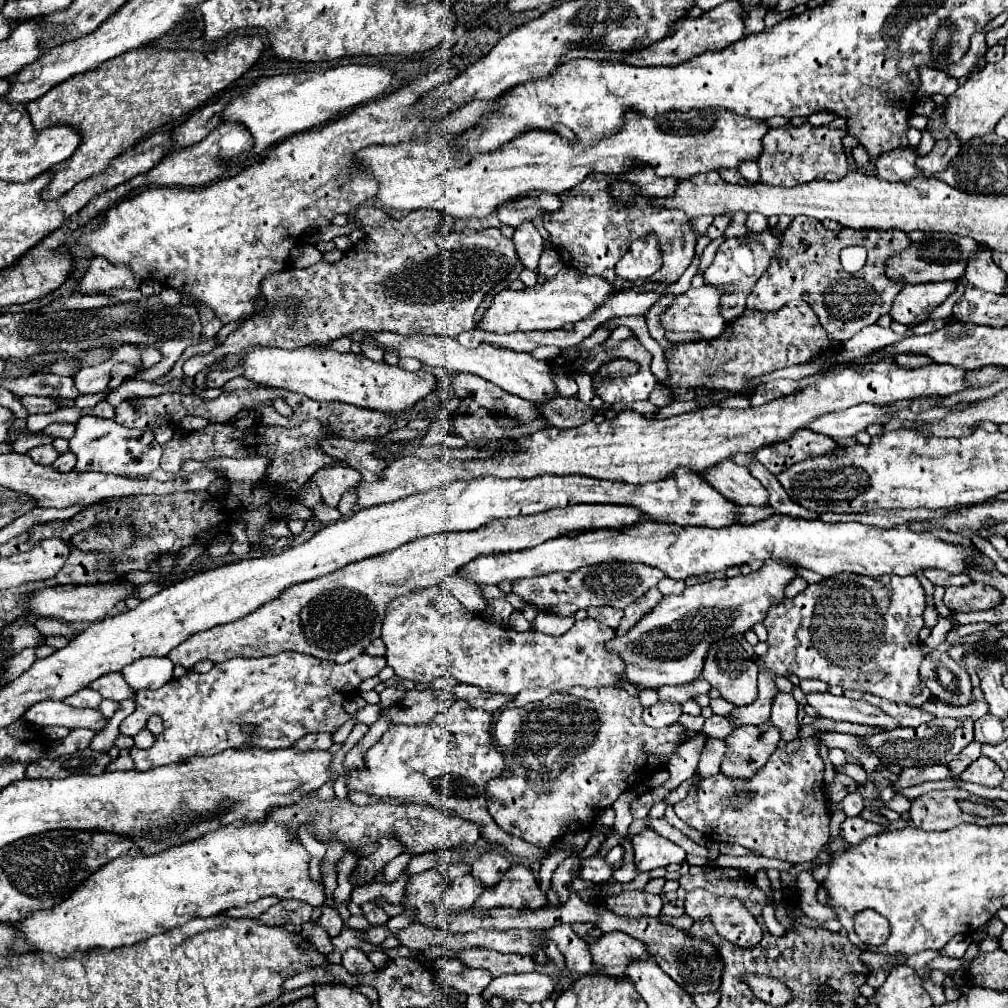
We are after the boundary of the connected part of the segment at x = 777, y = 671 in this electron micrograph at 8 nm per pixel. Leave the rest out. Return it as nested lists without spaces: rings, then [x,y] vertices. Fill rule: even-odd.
[[[835,575],[827,577],[821,583],[807,585],[805,591],[793,599],[783,599],[779,605],[773,605],[767,611],[765,627],[769,631],[767,655],[757,658],[758,695],[751,705],[737,707],[731,711],[731,717],[737,725],[761,725],[769,721],[771,701],[777,693],[773,683],[775,675],[787,677],[789,673],[799,679],[821,679],[829,685],[841,685],[853,691],[865,691],[877,697],[883,697],[893,703],[905,703],[909,707],[919,707],[929,701],[931,691],[919,679],[919,665],[925,657],[919,643],[919,631],[923,629],[923,611],[927,607],[925,589],[915,575],[887,575],[887,577],[867,577],[867,575]],[[921,687],[919,695],[913,695],[913,689]]]

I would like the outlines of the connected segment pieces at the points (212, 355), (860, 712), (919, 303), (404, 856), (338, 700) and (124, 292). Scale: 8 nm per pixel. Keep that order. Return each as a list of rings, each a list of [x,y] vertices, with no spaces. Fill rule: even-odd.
[[[361,207],[355,215],[355,223],[365,229],[365,239],[351,247],[341,261],[325,263],[319,261],[307,269],[291,267],[281,273],[265,275],[261,281],[261,293],[267,301],[277,301],[279,307],[269,315],[257,315],[245,325],[237,327],[223,345],[215,347],[210,353],[195,355],[183,364],[183,372],[187,377],[195,377],[202,369],[207,368],[216,359],[227,353],[241,353],[247,345],[275,345],[283,349],[297,349],[303,345],[319,343],[329,345],[343,335],[351,335],[357,329],[367,333],[391,331],[399,335],[447,335],[457,337],[461,331],[471,331],[475,327],[475,311],[483,303],[485,295],[499,283],[503,283],[509,273],[517,269],[519,255],[509,237],[505,237],[499,229],[483,229],[471,231],[465,229],[461,233],[441,235],[437,227],[443,223],[443,215],[435,211],[415,211],[405,215],[403,219],[393,219],[385,211],[377,207]],[[297,299],[295,321],[285,315],[285,309],[291,301]]]
[[[829,691],[823,693],[805,693],[807,705],[811,705],[821,717],[829,717],[835,721],[849,721],[849,723],[861,723],[861,725],[877,725],[885,729],[895,729],[897,721],[893,721],[889,715],[885,715],[881,709],[865,703],[855,701],[847,697],[835,697]]]
[[[955,281],[927,283],[927,285],[907,285],[897,297],[889,311],[893,321],[903,325],[915,325],[929,319],[929,313],[939,307],[949,293],[955,291]]]
[[[401,853],[401,855],[397,855],[395,859],[391,859],[391,861],[385,865],[383,873],[387,875],[387,883],[395,881],[395,879],[397,879],[405,869],[407,869],[411,857],[413,857],[413,853]]]
[[[291,651],[259,659],[229,659],[213,665],[209,673],[187,671],[157,691],[141,689],[135,693],[135,711],[123,719],[119,731],[135,735],[151,715],[163,719],[165,729],[155,737],[153,747],[131,749],[135,771],[225,749],[285,749],[293,747],[307,733],[335,733],[349,719],[349,713],[343,709],[345,697],[357,691],[363,679],[375,677],[385,665],[385,657],[371,657],[367,653],[343,665]]]
[[[113,289],[107,293],[107,295],[111,295],[111,297],[115,297],[115,299],[119,299],[121,302],[127,302],[130,300],[139,300],[143,297],[140,289],[137,290],[127,290],[127,289]]]

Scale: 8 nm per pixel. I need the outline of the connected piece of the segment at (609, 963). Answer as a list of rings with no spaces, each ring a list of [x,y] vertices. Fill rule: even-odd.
[[[623,931],[601,935],[599,941],[589,943],[589,951],[593,957],[593,965],[603,967],[605,973],[613,977],[623,977],[627,967],[635,961],[653,961],[647,945]]]

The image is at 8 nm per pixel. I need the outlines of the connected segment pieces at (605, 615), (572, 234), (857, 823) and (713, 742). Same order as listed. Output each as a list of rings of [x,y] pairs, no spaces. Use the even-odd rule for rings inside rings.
[[[591,607],[587,609],[587,615],[599,623],[609,625],[611,629],[619,627],[619,621],[623,617],[623,609],[613,609],[613,607]]]
[[[635,163],[631,169],[619,175],[605,175],[605,173],[593,171],[579,185],[575,185],[571,191],[561,195],[563,205],[557,213],[543,217],[545,229],[551,233],[549,241],[557,249],[561,261],[567,267],[573,267],[587,275],[607,277],[607,281],[611,281],[617,289],[629,289],[633,287],[633,283],[615,275],[615,263],[627,253],[629,245],[635,239],[651,233],[653,229],[667,229],[667,249],[663,251],[663,261],[667,267],[667,281],[675,283],[683,275],[683,271],[689,267],[695,255],[697,235],[693,233],[693,227],[685,213],[677,209],[665,209],[649,201],[653,201],[653,197],[655,199],[671,197],[677,185],[679,185],[677,179],[657,177],[653,167],[647,163]],[[617,179],[635,181],[641,187],[641,193],[645,193],[645,197],[637,203],[637,207],[615,205],[615,201],[611,201],[611,195],[607,193],[607,189],[609,189],[609,183]]]
[[[847,817],[843,823],[841,823],[841,837],[849,843],[849,845],[859,845],[863,843],[867,837],[871,835],[879,835],[883,831],[883,827],[879,823],[871,823],[871,821],[865,821],[861,817]]]
[[[707,739],[699,765],[697,765],[697,773],[701,777],[711,777],[711,775],[719,773],[719,765],[721,765],[721,759],[725,753],[727,753],[725,739]]]

